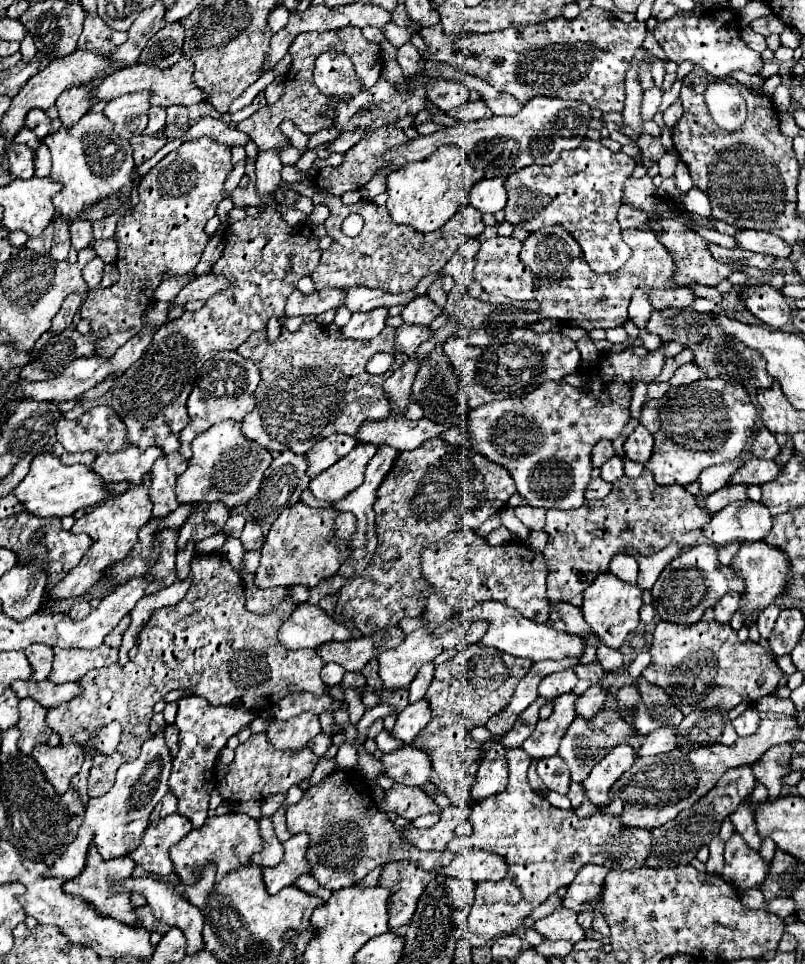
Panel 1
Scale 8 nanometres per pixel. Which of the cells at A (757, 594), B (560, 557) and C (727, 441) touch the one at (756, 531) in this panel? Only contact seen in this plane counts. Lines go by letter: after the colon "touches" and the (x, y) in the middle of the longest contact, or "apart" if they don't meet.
A: touches (753, 541)
B: touches (704, 524)
C: apart

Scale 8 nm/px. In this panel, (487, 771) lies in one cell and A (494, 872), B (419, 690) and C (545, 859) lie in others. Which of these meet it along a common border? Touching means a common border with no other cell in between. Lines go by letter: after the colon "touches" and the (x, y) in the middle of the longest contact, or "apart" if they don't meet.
A: apart
B: apart
C: touches (506, 784)

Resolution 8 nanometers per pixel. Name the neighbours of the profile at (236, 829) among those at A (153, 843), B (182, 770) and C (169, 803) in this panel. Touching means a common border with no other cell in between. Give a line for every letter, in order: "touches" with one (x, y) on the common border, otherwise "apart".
A: touches (173, 845)
B: touches (201, 825)
C: apart

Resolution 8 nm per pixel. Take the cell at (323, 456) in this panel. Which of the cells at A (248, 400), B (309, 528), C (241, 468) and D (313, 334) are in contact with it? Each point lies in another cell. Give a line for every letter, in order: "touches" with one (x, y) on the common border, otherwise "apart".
A: apart
B: apart
C: apart
D: touches (328, 436)

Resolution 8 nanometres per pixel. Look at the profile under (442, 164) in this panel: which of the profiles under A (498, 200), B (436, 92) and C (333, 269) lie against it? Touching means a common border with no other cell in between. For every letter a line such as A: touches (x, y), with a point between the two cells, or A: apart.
A: touches (469, 193)
B: apart
C: touches (413, 227)

